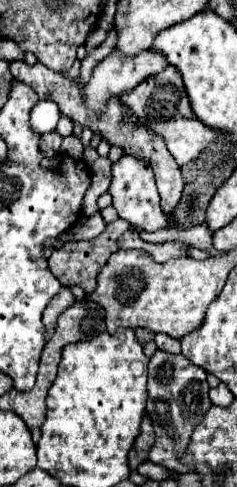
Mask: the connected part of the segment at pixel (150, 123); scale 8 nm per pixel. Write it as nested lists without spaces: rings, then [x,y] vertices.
[[[167,66],[167,70],[163,70],[161,74],[141,82],[141,86],[133,88],[129,94],[125,94],[125,98],[121,98],[121,104],[127,106],[147,130],[153,130],[153,134],[163,138],[167,150],[179,166],[185,166],[189,160],[197,158],[207,144],[215,142],[221,136],[215,130],[201,126],[201,122],[193,118],[193,110],[189,110],[189,100],[181,82],[181,74],[177,74],[173,66]]]

